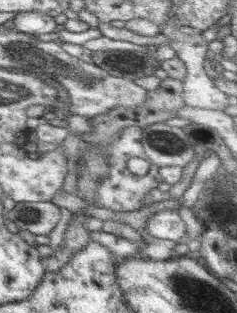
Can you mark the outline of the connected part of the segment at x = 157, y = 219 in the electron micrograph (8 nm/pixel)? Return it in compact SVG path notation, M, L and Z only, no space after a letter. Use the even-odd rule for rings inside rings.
M177 208L165 209L150 215L144 227L147 234L153 238L178 242L183 242L183 239L187 238L185 225L179 217Z

